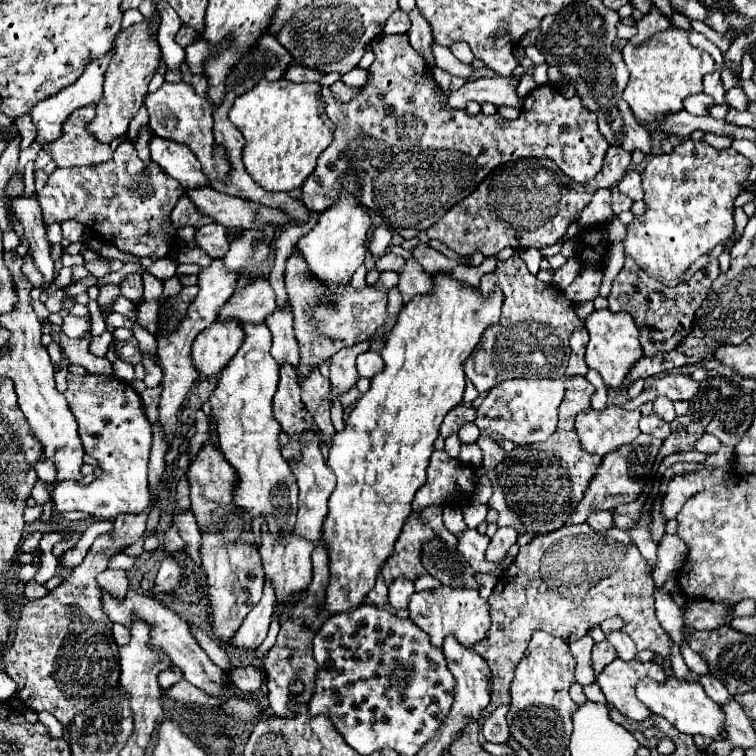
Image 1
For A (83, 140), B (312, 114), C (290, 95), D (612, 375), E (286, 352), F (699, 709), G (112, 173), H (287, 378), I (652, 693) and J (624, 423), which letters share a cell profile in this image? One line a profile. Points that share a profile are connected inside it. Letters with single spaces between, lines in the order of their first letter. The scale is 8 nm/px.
A
B C
D
E
F I
G
H
J

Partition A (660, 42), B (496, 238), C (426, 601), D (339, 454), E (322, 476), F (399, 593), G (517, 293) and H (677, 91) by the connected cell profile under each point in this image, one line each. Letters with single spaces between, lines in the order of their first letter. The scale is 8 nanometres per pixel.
A H
B
C
D
E
F
G

